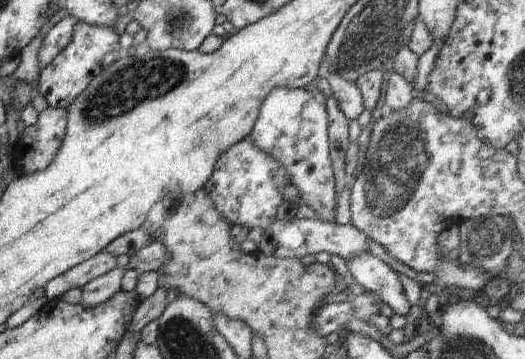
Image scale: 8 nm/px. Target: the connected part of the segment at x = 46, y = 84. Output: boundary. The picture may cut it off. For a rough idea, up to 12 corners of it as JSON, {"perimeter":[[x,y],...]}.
{"perimeter":[[79,20],[40,71],[48,107],[69,109],[119,59],[113,28]]}

